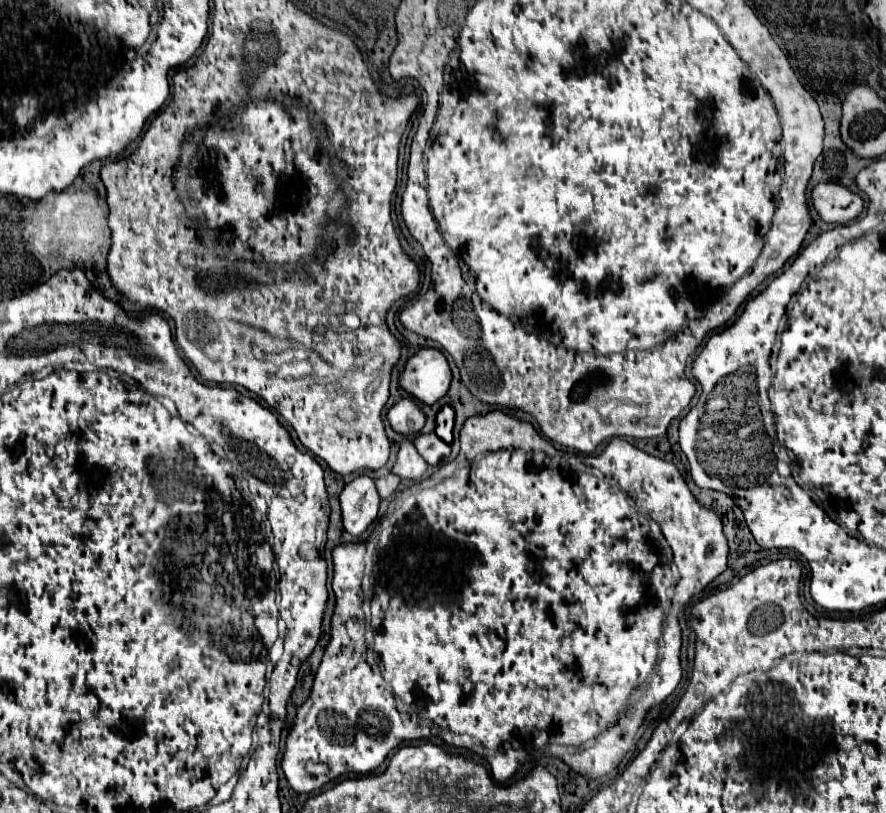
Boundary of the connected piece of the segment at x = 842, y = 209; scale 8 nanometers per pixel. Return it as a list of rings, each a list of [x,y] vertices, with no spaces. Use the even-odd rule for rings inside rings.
[[[837,182],[817,184],[811,198],[821,220],[829,224],[845,224],[857,218],[863,210],[863,198]]]

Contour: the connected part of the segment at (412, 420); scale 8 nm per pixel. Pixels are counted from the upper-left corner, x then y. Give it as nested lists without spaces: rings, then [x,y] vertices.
[[[401,398],[397,404],[391,406],[387,418],[393,430],[401,434],[417,434],[425,424],[425,414],[421,406],[411,398]]]

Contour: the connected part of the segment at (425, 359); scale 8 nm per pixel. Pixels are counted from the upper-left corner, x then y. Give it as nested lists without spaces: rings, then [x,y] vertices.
[[[421,348],[407,360],[401,374],[401,386],[425,404],[443,398],[451,384],[451,368],[437,348]]]

